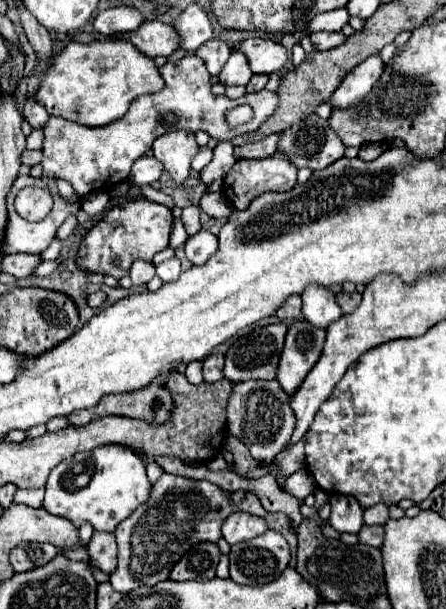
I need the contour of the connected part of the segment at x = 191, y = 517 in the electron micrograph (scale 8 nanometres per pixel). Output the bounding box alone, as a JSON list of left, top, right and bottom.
[110,473,268,593]

